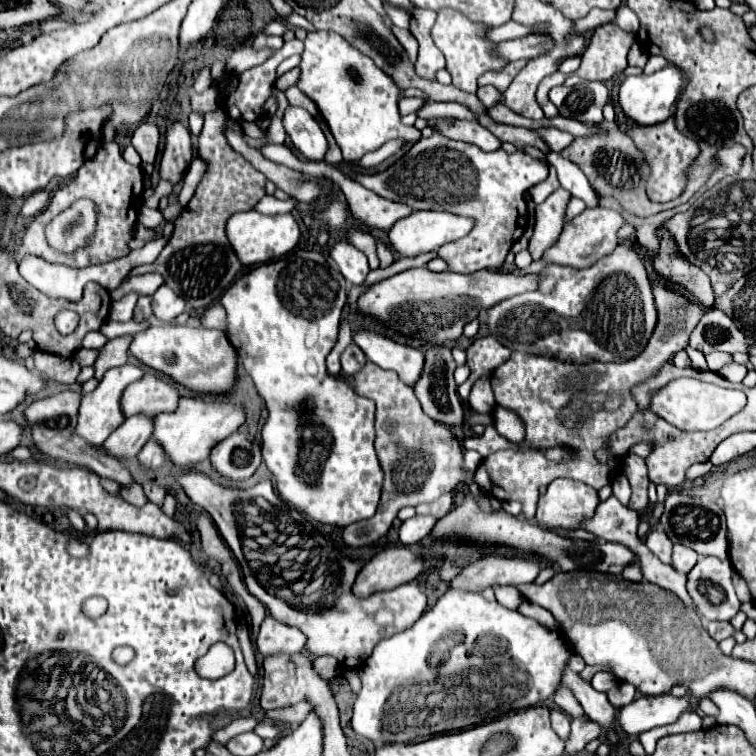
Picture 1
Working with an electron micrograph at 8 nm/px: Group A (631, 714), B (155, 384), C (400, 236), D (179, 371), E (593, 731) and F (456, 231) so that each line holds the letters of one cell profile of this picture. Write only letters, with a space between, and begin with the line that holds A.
A
B
C F
D
E

